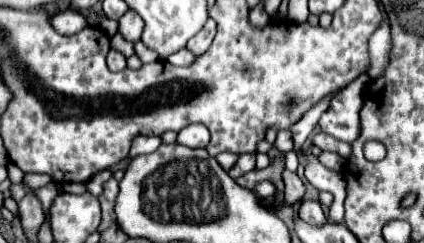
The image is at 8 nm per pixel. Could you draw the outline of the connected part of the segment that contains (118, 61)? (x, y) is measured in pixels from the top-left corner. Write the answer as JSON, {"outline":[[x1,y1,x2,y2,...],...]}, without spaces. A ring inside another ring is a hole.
{"outline":[[110,49,108,57,106,57,106,63,108,63,110,71,122,71,122,69,126,69,126,57,120,51,116,51,116,49]]}

